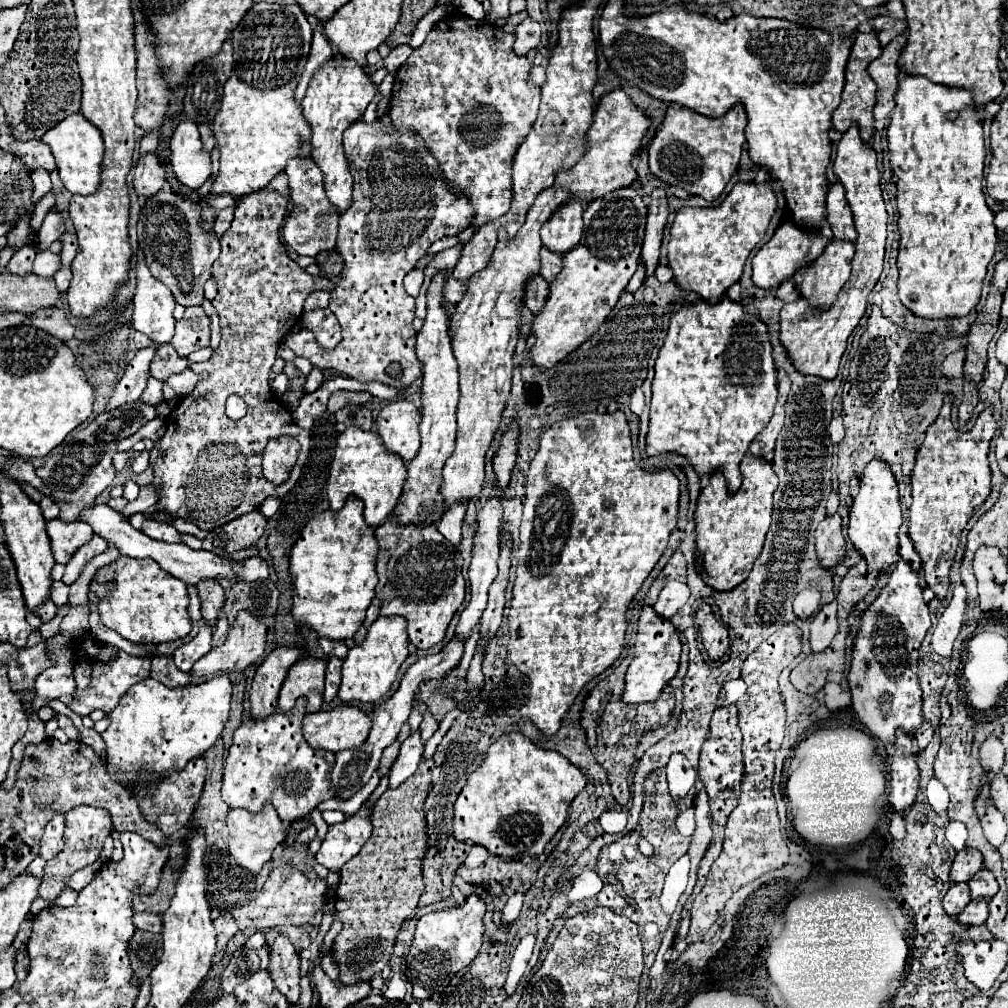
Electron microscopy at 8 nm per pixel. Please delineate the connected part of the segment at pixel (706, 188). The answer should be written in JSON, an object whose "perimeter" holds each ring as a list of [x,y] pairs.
{"perimeter":[[[741,103],[731,107],[723,117],[705,117],[693,109],[687,109],[681,105],[671,105],[665,113],[661,131],[657,131],[657,135],[653,137],[653,141],[649,145],[649,169],[651,169],[651,173],[669,185],[683,187],[689,195],[701,195],[709,201],[717,199],[723,193],[727,181],[731,179],[731,175],[735,173],[735,169],[739,165],[741,149],[745,143],[745,135],[743,135],[745,123],[747,123],[747,117],[745,117],[745,107]]]}

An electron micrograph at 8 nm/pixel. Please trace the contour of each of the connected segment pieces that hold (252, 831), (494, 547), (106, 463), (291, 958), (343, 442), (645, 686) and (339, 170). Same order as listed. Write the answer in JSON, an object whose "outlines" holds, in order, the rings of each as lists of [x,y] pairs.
{"outlines":[[[[271,803],[265,805],[261,813],[249,813],[245,809],[229,809],[227,827],[229,827],[229,853],[243,869],[251,873],[259,873],[261,867],[271,859],[275,847],[285,839],[285,825]]],[[[491,499],[477,515],[479,527],[477,527],[477,535],[475,535],[475,547],[473,547],[473,561],[469,565],[469,587],[471,587],[471,601],[469,605],[463,609],[461,617],[459,617],[459,625],[455,629],[455,639],[459,641],[467,641],[473,627],[479,623],[481,615],[483,615],[483,607],[487,603],[487,591],[489,585],[493,583],[495,575],[497,575],[497,557],[499,557],[499,525],[501,525],[501,503],[497,499]]],[[[143,401],[127,403],[109,413],[103,411],[85,429],[71,433],[59,447],[55,447],[55,451],[51,451],[51,455],[47,455],[45,465],[39,467],[37,471],[43,483],[47,483],[51,495],[55,495],[55,501],[67,503],[67,505],[59,505],[61,507],[59,517],[63,521],[75,521],[79,515],[79,507],[83,507],[83,503],[93,503],[103,489],[111,487],[115,479],[115,469],[113,469],[113,457],[107,455],[113,455],[121,439],[137,433],[137,429],[143,423],[151,421],[153,417],[155,417],[155,407]]],[[[279,933],[269,951],[269,975],[275,987],[289,999],[297,1003],[299,999],[299,953],[285,933]]],[[[347,427],[335,447],[335,457],[331,463],[329,471],[329,481],[327,481],[327,497],[329,497],[329,509],[337,513],[343,505],[347,495],[355,495],[365,503],[365,521],[369,527],[379,527],[395,509],[401,493],[403,493],[403,483],[407,479],[407,467],[405,463],[385,451],[383,441],[379,439],[377,433],[365,433],[359,427]]],[[[649,605],[641,607],[639,623],[637,623],[637,637],[633,647],[633,659],[625,673],[625,691],[623,701],[625,703],[645,703],[659,697],[661,689],[675,677],[679,667],[679,655],[681,655],[681,639],[677,629],[671,621],[661,619],[655,615],[655,611]]],[[[337,57],[335,63],[323,67],[323,71],[315,71],[307,95],[303,99],[303,117],[307,119],[313,135],[313,161],[323,171],[325,195],[339,215],[345,213],[353,201],[353,177],[349,173],[341,137],[343,131],[363,115],[375,93],[377,87],[371,83],[363,67],[359,67],[353,61]]]]}

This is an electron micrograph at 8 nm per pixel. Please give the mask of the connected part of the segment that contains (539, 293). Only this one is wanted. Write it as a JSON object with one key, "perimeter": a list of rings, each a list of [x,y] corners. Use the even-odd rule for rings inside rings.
{"perimeter":[[[533,275],[527,285],[525,285],[525,305],[531,313],[539,311],[539,307],[543,307],[543,299],[547,297],[547,281],[541,275]]]}

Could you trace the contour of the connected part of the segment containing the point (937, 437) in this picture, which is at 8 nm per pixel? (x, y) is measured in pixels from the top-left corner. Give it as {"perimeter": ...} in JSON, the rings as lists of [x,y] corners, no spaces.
{"perimeter":[[[949,395],[941,407],[935,423],[929,425],[925,441],[921,443],[915,467],[911,473],[911,497],[913,505],[909,509],[909,537],[915,551],[921,557],[921,569],[925,583],[935,591],[939,599],[947,595],[949,589],[949,569],[959,543],[959,533],[967,525],[973,509],[981,505],[991,491],[991,469],[989,469],[989,441],[997,429],[991,409],[983,409],[971,431],[957,431],[949,417]]]}

